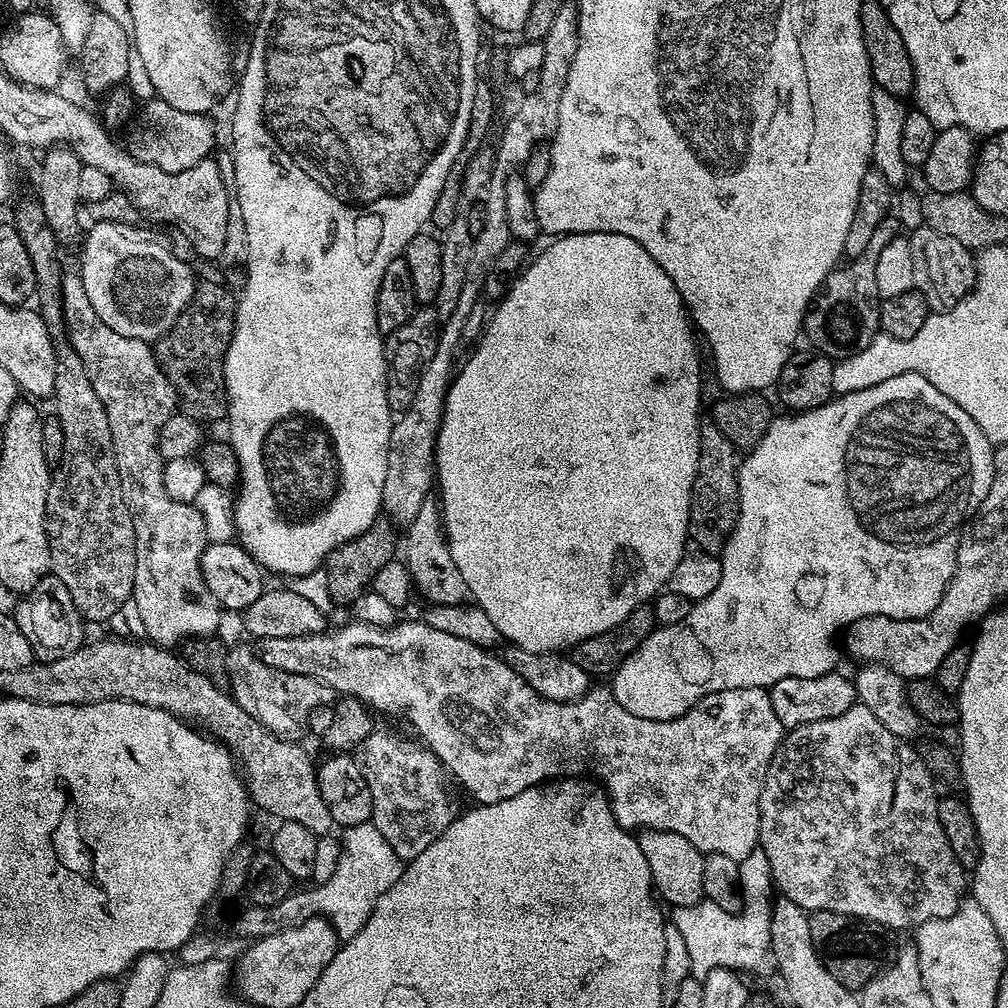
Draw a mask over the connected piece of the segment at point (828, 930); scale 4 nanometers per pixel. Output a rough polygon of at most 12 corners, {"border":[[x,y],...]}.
{"border":[[809,915],[814,950],[859,990],[898,951],[882,924]]}

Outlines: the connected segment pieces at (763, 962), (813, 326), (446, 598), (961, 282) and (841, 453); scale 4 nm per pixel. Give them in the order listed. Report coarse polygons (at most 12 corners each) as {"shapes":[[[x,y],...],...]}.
{"shapes":[[[757,846],[740,864],[739,913],[701,902],[672,908],[692,976],[715,968],[764,976],[772,910]],[[888,214],[832,269],[803,335],[833,362],[880,332],[878,254],[901,235]],[[435,497],[407,525],[402,559],[427,603],[471,596]],[[911,233],[914,288],[946,312],[976,285],[973,249]],[[913,372],[777,415],[722,578],[616,667],[673,720],[942,602],[992,485]]]}

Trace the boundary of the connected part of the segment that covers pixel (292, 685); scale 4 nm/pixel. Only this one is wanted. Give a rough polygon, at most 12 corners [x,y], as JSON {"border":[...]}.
{"border":[[228,648],[230,695],[266,730],[303,741],[320,680]]}

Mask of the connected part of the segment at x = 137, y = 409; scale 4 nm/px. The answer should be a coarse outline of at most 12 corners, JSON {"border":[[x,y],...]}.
{"border":[[61,279],[64,323],[106,406],[134,522],[131,601],[151,643],[211,637],[195,503],[170,498],[176,388],[149,341]]}

